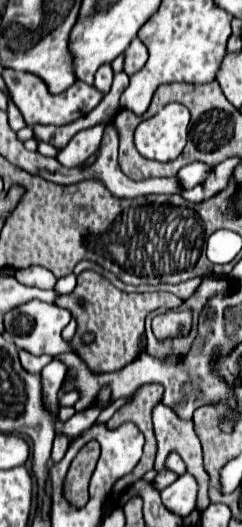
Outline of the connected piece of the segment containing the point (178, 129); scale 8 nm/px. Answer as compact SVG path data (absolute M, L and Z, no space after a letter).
M170 103L136 129L136 147L142 157L152 161L176 159L188 137L190 111L180 103Z

